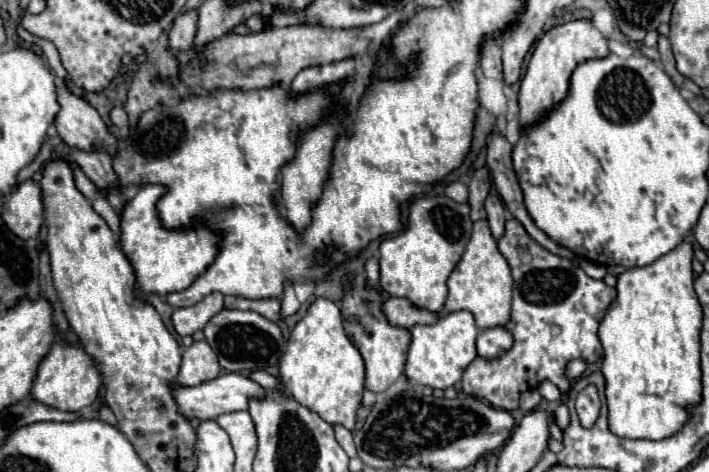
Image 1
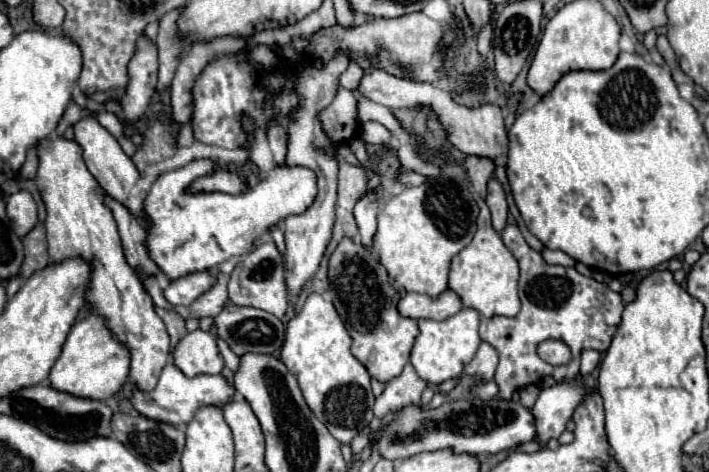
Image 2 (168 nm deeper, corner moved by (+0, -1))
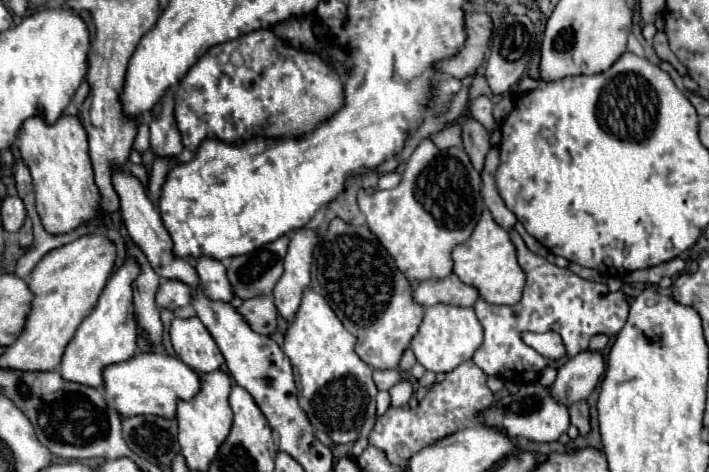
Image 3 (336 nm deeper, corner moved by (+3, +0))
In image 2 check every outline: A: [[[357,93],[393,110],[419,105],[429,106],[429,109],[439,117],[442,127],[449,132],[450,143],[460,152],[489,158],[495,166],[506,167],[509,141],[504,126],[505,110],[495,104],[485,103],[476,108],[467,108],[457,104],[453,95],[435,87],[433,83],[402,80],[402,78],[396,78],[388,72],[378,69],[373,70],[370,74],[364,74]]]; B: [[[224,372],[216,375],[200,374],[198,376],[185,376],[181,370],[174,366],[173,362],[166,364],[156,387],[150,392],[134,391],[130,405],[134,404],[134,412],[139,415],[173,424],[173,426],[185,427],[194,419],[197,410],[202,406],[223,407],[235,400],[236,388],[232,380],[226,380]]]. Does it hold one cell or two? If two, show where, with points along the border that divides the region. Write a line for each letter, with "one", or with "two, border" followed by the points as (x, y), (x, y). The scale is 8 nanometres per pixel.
A: one
B: one

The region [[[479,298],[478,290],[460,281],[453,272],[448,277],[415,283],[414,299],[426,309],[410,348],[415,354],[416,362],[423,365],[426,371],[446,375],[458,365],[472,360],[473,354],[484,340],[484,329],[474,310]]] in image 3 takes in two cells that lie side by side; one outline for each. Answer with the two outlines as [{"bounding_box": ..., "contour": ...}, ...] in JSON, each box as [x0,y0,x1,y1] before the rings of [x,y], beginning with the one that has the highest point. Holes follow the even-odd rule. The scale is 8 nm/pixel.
[{"bounding_box":[414,272,479,307],"contour":[[[453,272],[448,277],[415,283],[414,288],[414,299],[423,307],[431,307],[437,303],[474,307],[479,298],[478,290],[460,281]]]},{"bounding_box":[410,303,484,375],"contour":[[[437,303],[426,307],[423,322],[411,340],[410,348],[415,354],[416,362],[423,365],[426,371],[446,375],[458,365],[472,360],[483,340],[484,329],[479,324],[474,307]]]}]

